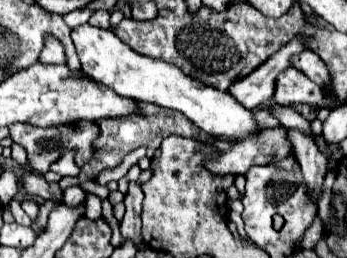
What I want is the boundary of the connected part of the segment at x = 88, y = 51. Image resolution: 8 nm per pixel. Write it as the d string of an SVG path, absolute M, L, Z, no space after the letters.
M86 22L72 30L72 40L82 64L82 72L88 74L88 78L116 90L116 94L120 96L138 98L140 102L152 102L164 108L178 110L210 136L226 136L240 142L262 132L254 118L254 112L244 108L230 92L220 92L218 88L200 84L200 80L184 76L180 68L170 66L162 60L140 56L132 48L128 48L112 30L90 26Z

